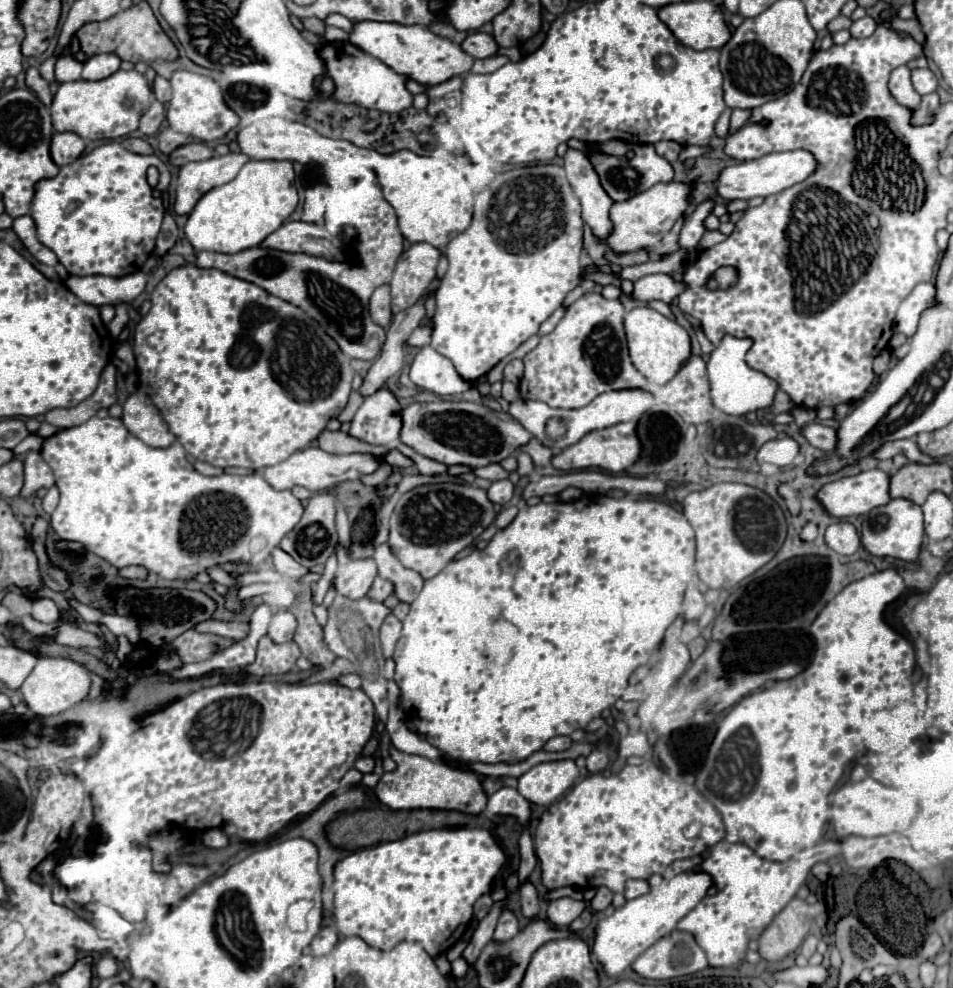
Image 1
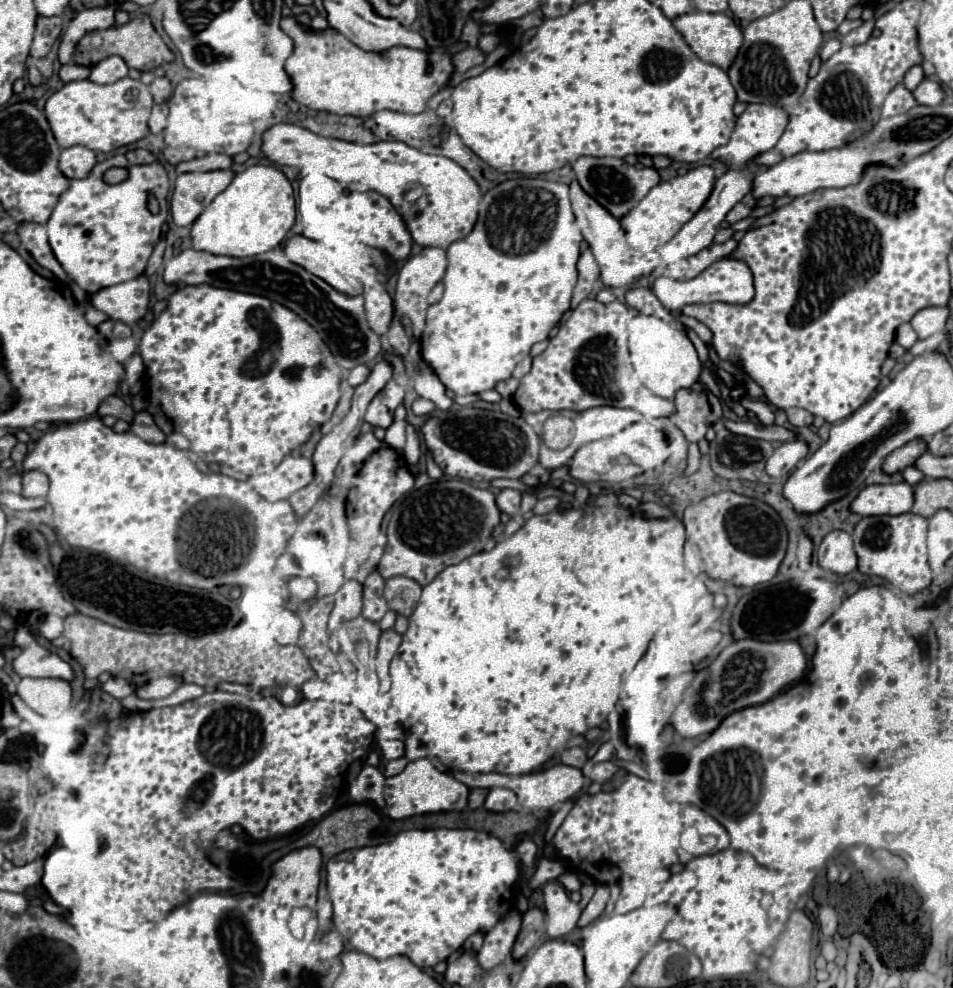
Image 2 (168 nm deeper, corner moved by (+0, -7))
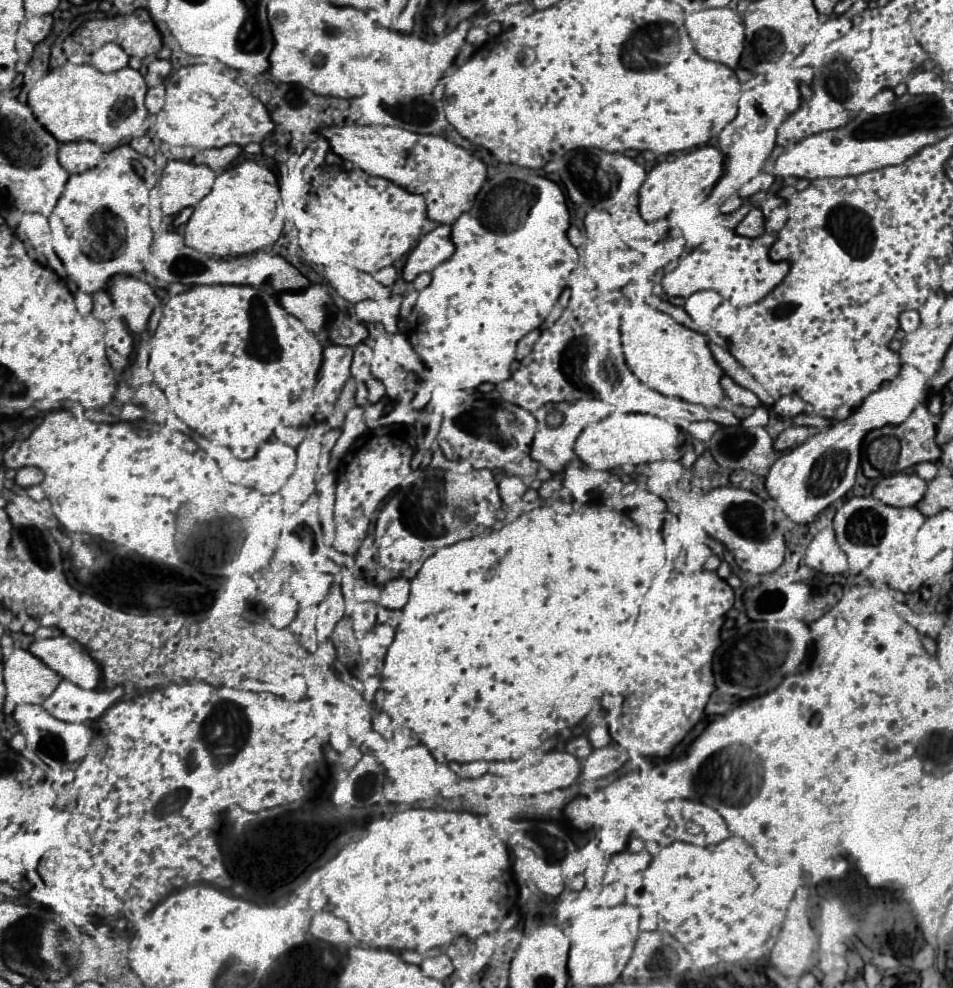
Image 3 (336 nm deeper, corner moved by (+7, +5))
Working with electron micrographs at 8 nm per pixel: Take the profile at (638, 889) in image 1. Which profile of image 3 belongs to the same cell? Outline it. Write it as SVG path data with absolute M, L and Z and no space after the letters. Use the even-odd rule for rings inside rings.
M613 884L613 886L605 888L605 892L597 900L599 906L613 906L613 904L621 904L621 902L623 902L623 884Z

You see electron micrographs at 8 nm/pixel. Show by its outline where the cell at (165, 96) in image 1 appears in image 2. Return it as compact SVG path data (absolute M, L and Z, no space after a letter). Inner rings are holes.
M154 78L154 82L150 84L150 92L154 96L154 102L162 104L172 96L172 84L168 78Z

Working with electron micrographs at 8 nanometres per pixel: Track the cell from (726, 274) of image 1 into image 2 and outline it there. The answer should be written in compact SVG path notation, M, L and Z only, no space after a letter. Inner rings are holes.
M720 258L714 264L710 264L702 274L698 274L696 278L686 280L686 282L658 278L652 286L652 292L656 294L660 304L670 312L680 310L688 304L710 304L710 302L728 302L728 304L744 306L754 298L754 276L744 260Z

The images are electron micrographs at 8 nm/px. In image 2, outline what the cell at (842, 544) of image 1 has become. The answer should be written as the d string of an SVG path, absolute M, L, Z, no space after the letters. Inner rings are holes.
M840 530L830 532L818 548L818 564L838 576L846 576L856 570L856 552L850 534Z

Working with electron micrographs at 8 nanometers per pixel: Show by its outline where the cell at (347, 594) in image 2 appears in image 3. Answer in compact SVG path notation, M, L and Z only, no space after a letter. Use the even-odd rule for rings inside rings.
M333 584L327 592L327 596L323 598L321 602L321 608L319 608L319 618L317 618L317 632L319 636L329 636L333 626L343 620L345 616L345 598L343 598L343 592L341 592L341 586L339 584Z

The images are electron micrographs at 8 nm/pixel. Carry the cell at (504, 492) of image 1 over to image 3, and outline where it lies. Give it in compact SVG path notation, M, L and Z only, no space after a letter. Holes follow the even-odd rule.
M503 476L497 486L499 486L501 500L503 500L507 506L515 504L515 502L523 496L523 492L527 490L525 482L523 482L519 476Z

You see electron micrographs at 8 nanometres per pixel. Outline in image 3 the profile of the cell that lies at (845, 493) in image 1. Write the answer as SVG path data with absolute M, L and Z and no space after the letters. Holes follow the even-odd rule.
M899 472L883 478L883 502L889 506L913 506L925 494L927 482L917 474Z

